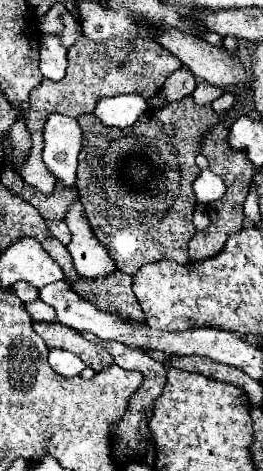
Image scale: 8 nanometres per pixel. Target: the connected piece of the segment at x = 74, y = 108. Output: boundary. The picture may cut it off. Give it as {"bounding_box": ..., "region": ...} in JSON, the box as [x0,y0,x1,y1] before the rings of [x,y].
{"bounding_box":[20,37,182,195],"region":[[[80,37],[68,49],[68,69],[64,79],[56,83],[44,79],[30,93],[30,115],[26,117],[26,121],[28,121],[28,131],[32,135],[34,147],[30,151],[26,165],[20,169],[20,177],[42,193],[50,195],[54,191],[56,179],[44,165],[42,147],[40,147],[42,129],[50,113],[56,111],[68,117],[78,117],[82,113],[92,113],[98,99],[116,97],[124,93],[134,93],[148,101],[164,85],[164,81],[180,67],[182,67],[180,59],[176,59],[170,51],[164,51],[164,47],[160,47],[152,39],[136,39],[134,45],[128,45],[124,43],[124,39],[112,39],[108,43],[92,43],[90,39]]]}

